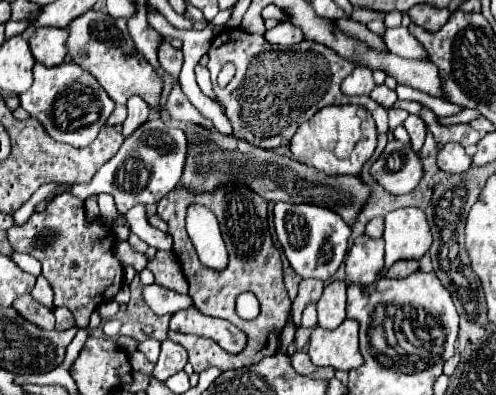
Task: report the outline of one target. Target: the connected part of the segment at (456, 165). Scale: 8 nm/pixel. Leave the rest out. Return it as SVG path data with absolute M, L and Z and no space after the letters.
M449 142L445 144L439 154L437 154L437 164L441 170L451 172L451 174L459 174L463 170L471 168L471 156L465 152L463 146L459 146L457 142Z

